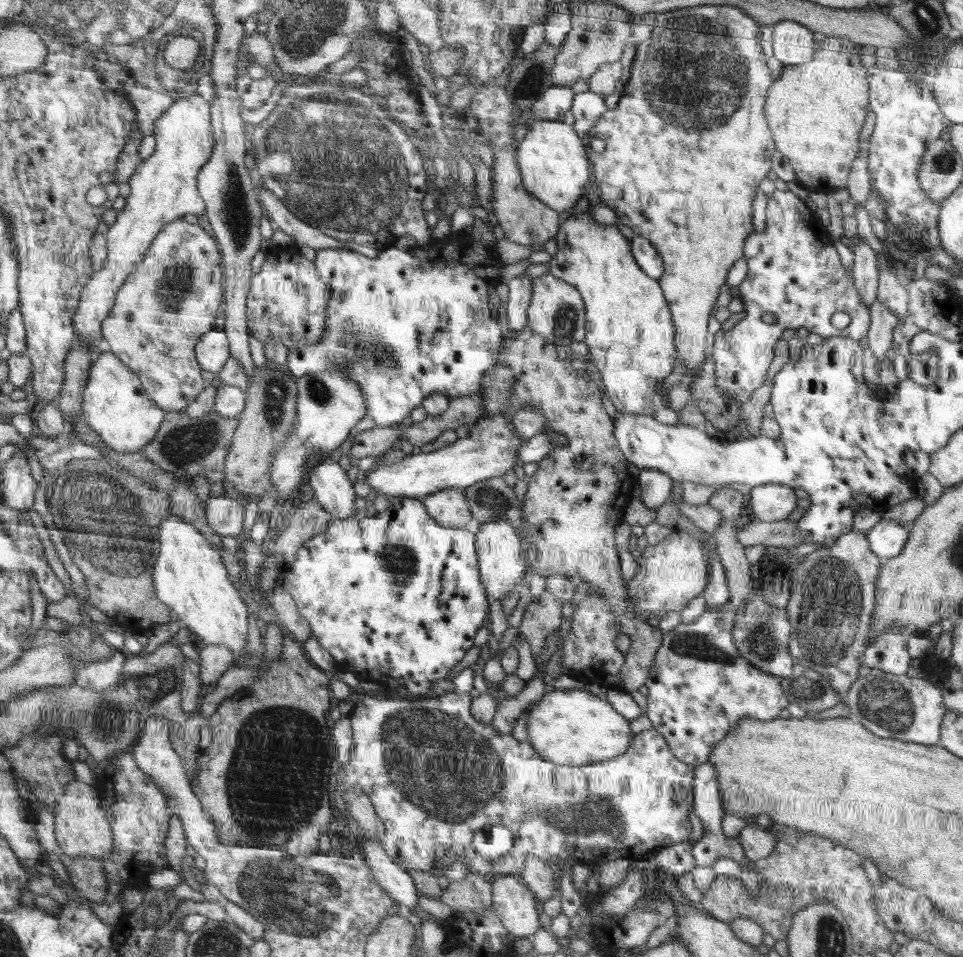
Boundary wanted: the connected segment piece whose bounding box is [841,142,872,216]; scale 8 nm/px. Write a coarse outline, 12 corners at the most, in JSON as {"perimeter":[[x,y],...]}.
{"perimeter":[[868,143],[850,165],[845,186],[850,199],[841,204],[844,216],[856,216],[854,204],[872,197],[867,163]]}

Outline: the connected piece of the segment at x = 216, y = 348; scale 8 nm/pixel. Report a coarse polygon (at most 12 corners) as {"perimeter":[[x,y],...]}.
{"perimeter":[[224,329],[202,335],[198,364],[218,372],[231,357]]}

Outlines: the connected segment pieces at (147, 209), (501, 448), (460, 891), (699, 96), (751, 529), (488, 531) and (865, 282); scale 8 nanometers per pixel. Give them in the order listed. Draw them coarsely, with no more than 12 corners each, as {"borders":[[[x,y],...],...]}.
{"borders":[[[205,97],[173,101],[130,177],[73,328],[93,350],[153,239],[204,214],[214,138]],[[504,363],[478,391],[466,439],[360,473],[388,498],[434,495],[522,464]],[[468,873],[442,890],[455,911],[481,917],[492,904],[491,879]],[[658,13],[583,135],[686,381],[775,143],[759,25]],[[798,521],[756,522],[736,533],[745,548],[804,544]],[[504,520],[480,524],[477,556],[492,601],[526,572],[522,542]],[[866,241],[852,246],[852,284],[868,308],[879,268]]]}

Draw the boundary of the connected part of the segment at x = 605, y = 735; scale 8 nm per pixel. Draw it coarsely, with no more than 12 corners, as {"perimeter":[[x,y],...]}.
{"perimeter":[[549,689],[525,712],[546,761],[624,755],[634,734],[586,689]]}

